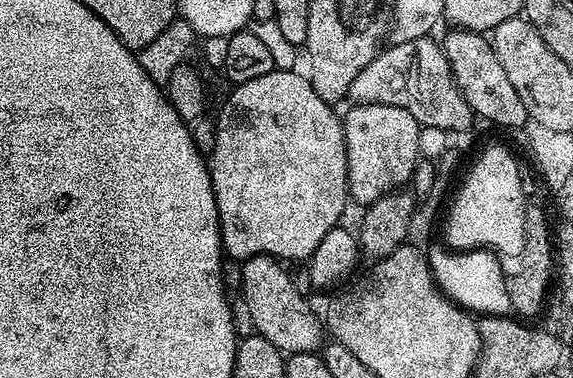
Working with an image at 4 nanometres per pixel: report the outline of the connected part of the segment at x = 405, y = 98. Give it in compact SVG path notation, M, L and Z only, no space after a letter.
M433 37L413 39L400 46L389 45L378 51L371 65L351 81L348 98L353 99L354 104L374 103L407 109L425 129L438 127L441 131L461 131L475 122L472 109L457 87L442 44Z

